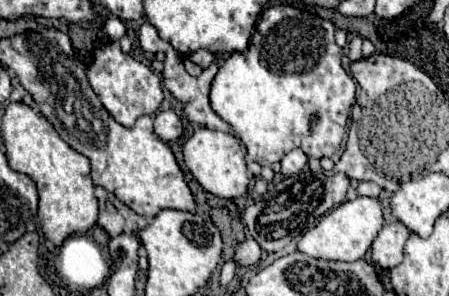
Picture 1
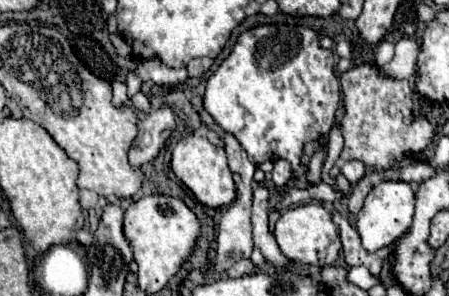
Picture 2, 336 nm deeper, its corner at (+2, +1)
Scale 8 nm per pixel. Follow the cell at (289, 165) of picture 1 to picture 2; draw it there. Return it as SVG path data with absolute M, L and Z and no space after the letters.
M282 159L274 161L274 171L272 171L272 181L274 181L274 185L276 185L278 189L282 189L282 187L290 181L290 177L292 177L292 167L290 167L290 163L288 163L288 161L282 161Z

